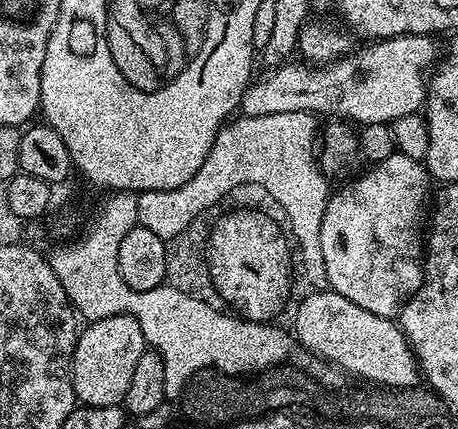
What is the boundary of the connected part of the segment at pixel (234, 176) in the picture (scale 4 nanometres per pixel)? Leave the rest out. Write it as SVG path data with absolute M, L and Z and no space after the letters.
M307 111L271 113L267 117L251 117L250 119L237 117L226 122L211 145L211 153L207 153L207 161L199 165L199 173L195 173L195 177L191 177L187 185L179 185L179 189L170 191L142 191L137 195L137 226L151 229L155 237L166 241L171 240L179 233L183 233L183 229L187 229L187 225L197 215L206 214L210 210L208 207L215 206L232 187L239 186L241 179L254 179L263 190L269 191L270 197L281 206L292 242L296 246L297 243L301 246L299 267L305 270L307 278L313 279L314 288L328 288L327 265L323 265L323 245L319 239L319 233L323 230L323 215L327 209L331 186L329 187L330 180L315 158L315 144L319 139L317 123L319 123L318 116Z

